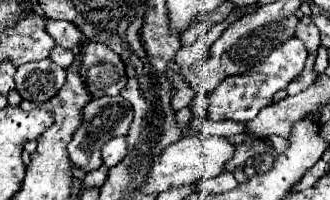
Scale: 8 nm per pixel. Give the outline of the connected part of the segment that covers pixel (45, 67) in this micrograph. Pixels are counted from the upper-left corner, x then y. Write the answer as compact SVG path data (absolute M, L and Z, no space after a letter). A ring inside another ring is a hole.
M50 58L28 62L16 72L16 90L22 100L46 102L58 94L66 82L66 70L54 64Z

